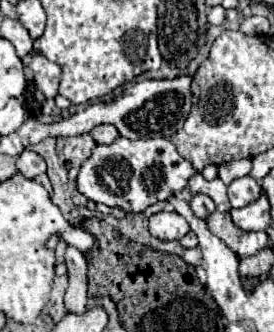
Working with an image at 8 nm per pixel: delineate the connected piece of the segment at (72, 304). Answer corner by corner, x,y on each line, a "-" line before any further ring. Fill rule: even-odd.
67,246
65,264
69,272
69,288
65,294
65,308
71,312
85,312
87,310
87,264
83,254
75,246

